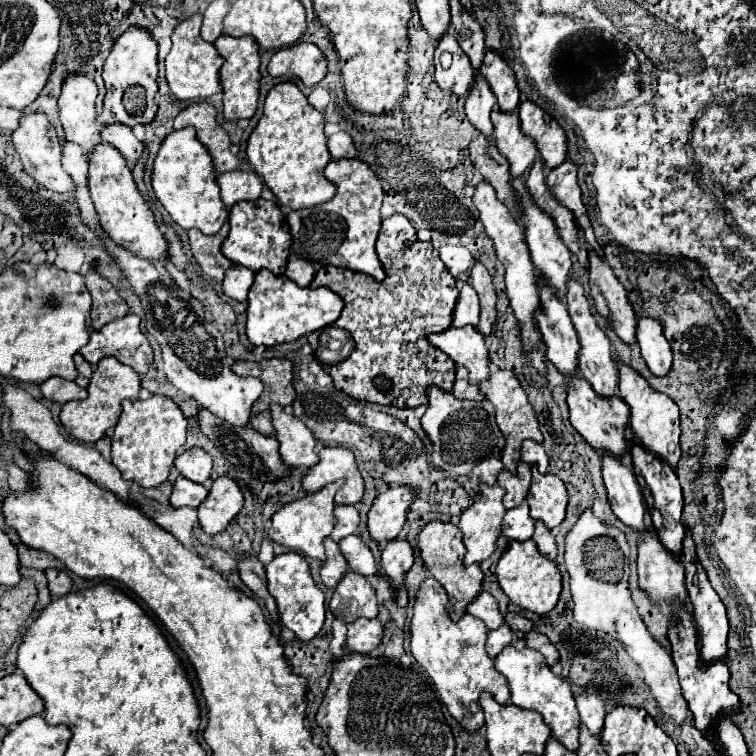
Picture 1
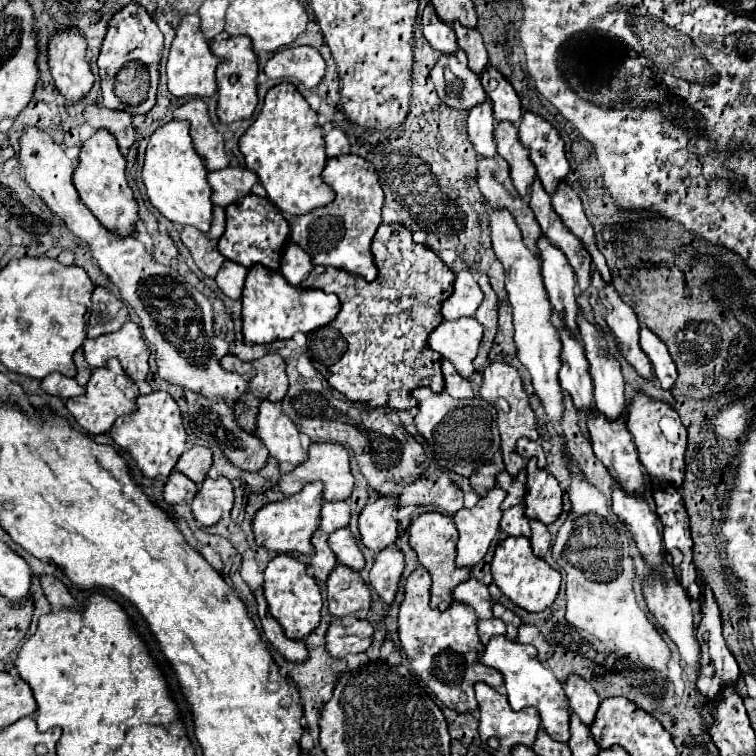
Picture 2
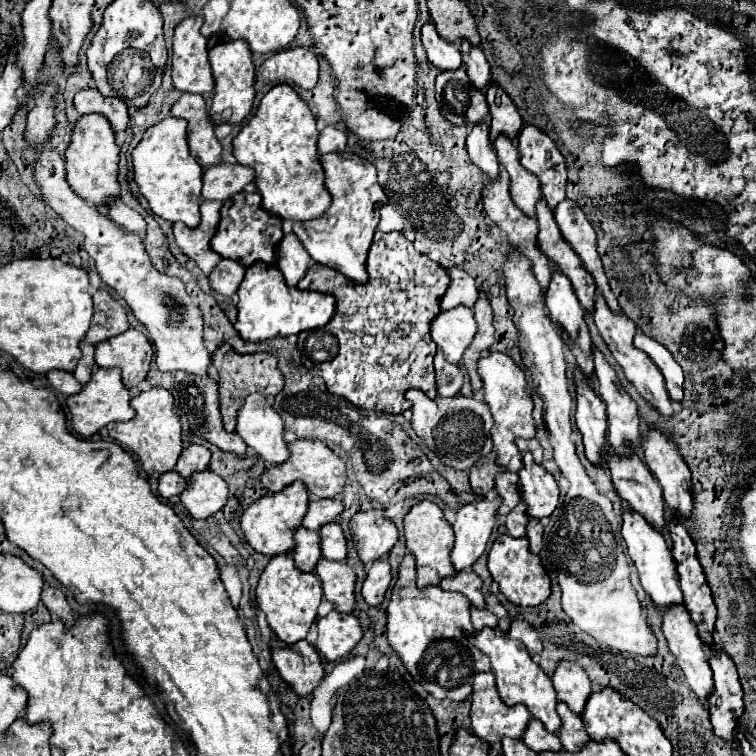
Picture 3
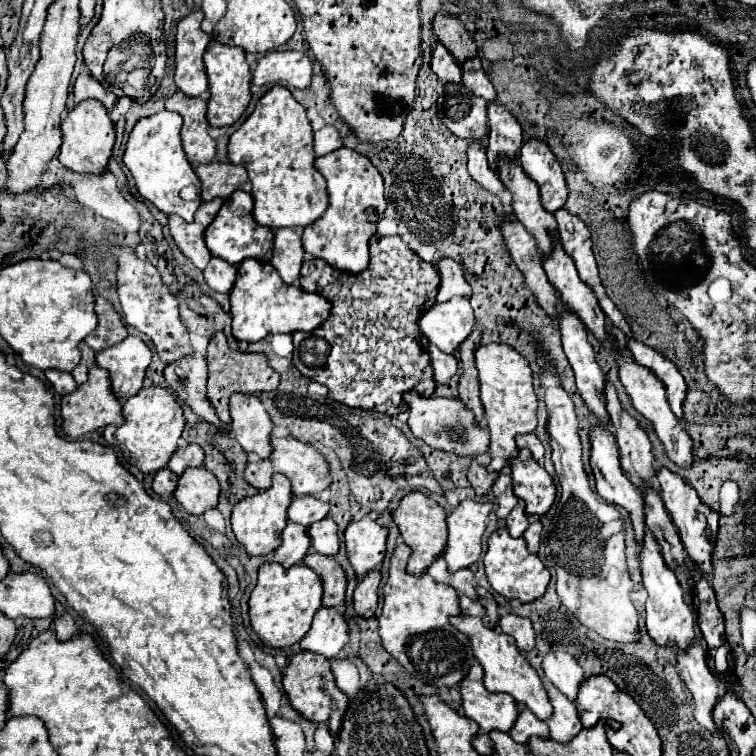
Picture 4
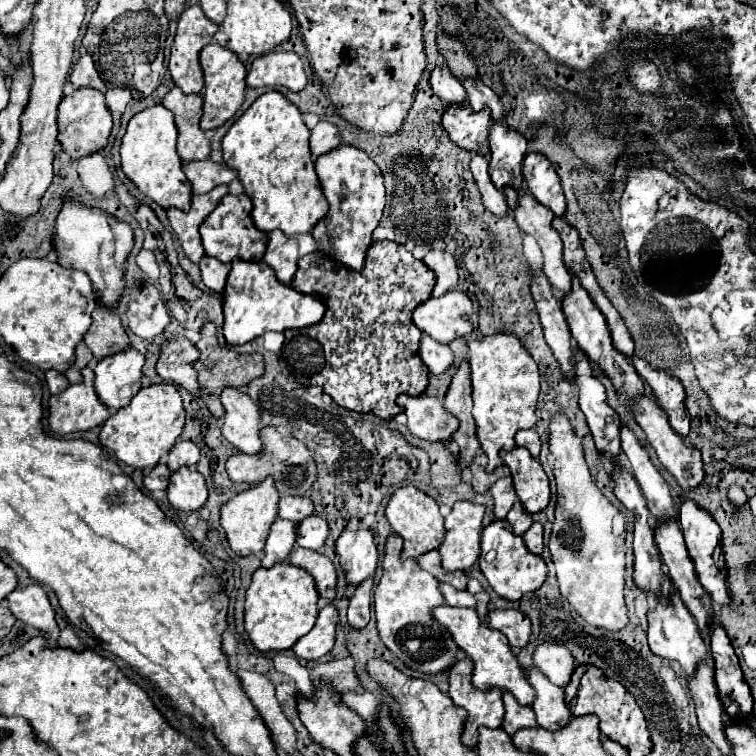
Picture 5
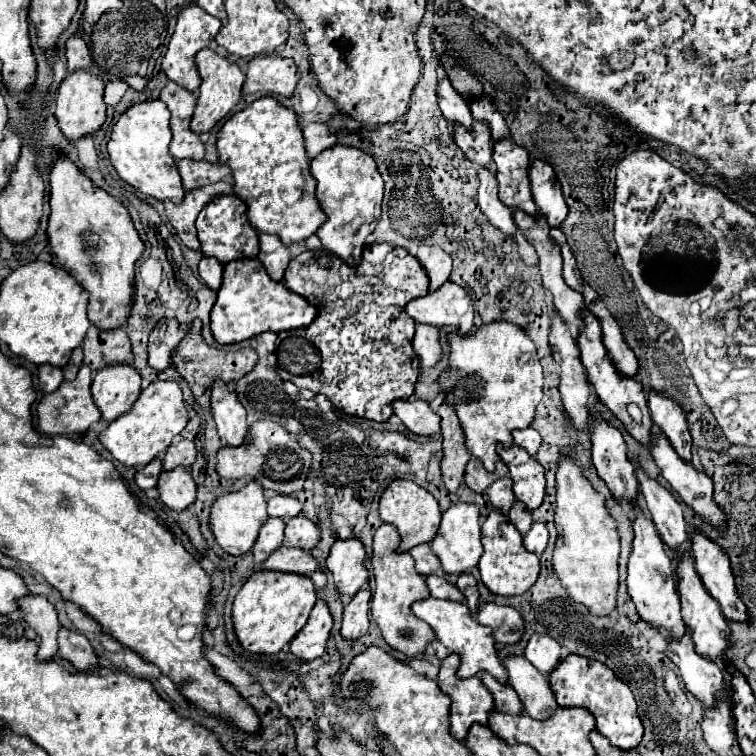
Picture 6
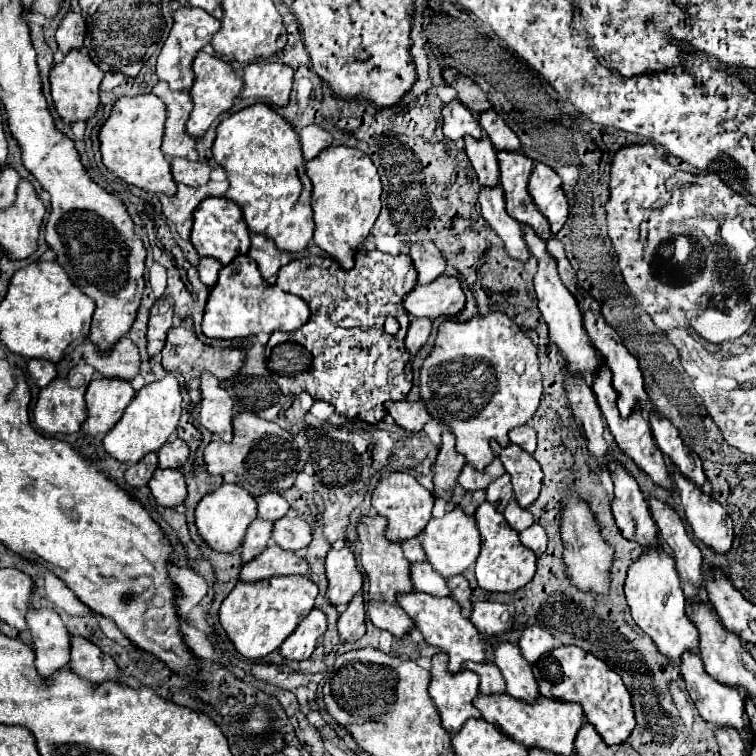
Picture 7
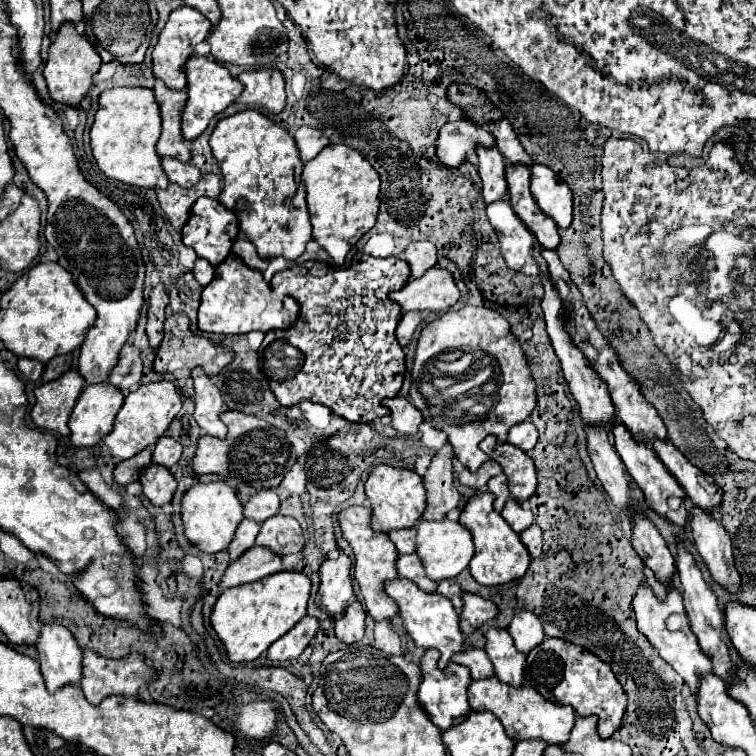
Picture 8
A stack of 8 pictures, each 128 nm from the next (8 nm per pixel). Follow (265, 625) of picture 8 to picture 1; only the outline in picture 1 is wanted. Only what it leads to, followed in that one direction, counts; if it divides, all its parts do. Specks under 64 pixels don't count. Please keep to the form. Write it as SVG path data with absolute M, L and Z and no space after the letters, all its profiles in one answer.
M284 552L276 556L266 566L266 578L268 578L268 592L278 604L278 612L284 626L290 628L302 642L312 640L324 624L324 594L312 580L312 574L304 556L296 552Z

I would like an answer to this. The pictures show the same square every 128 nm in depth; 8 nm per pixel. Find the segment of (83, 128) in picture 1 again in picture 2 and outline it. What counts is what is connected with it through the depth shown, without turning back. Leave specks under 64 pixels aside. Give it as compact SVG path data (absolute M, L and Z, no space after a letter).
M76 28L58 32L50 42L48 64L66 108L84 100L94 84L94 74L84 56L86 40Z

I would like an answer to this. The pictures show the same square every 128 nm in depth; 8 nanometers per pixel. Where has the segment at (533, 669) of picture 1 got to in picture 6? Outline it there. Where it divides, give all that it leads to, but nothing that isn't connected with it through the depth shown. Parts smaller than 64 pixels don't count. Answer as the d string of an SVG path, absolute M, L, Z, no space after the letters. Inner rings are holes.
M428 576L426 584L428 584L430 594L434 598L426 598L426 600L414 602L412 604L412 612L432 626L432 630L438 636L438 640L446 648L450 648L452 652L460 654L462 664L458 668L458 676L460 678L470 678L470 676L476 676L480 672L488 672L500 684L508 684L508 670L504 668L502 660L498 658L498 650L496 650L496 642L494 642L494 636L492 636L492 628L482 626L482 624L478 624L472 618L468 606L462 604L464 602L464 594L454 584L448 584L444 578L438 578L438 576ZM438 598L444 598L444 600L438 600ZM448 600L454 600L454 602L448 602Z

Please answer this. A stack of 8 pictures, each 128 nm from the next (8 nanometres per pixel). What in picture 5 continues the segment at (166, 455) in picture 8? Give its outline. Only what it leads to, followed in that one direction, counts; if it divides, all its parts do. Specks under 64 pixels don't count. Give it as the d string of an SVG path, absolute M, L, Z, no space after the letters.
M178 440L174 444L174 448L168 452L168 468L170 472L174 472L176 468L182 468L182 466L196 466L200 458L200 448L194 444L194 442L184 442L184 440Z

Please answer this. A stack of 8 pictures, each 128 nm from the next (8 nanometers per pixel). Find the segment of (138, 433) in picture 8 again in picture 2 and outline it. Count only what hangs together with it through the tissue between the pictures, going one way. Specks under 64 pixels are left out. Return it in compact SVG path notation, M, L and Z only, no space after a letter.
M152 392L148 396L138 396L136 406L138 410L134 414L120 416L112 424L110 436L120 448L128 450L128 454L134 458L136 466L146 478L168 476L176 466L180 454L186 450L186 430L182 424L180 408L168 392Z

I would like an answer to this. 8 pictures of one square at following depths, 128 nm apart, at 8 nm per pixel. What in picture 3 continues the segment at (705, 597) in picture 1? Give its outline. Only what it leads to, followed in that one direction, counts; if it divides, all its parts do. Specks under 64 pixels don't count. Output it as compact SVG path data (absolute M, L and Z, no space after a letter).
M716 650L712 656L710 656L710 668L714 672L714 690L712 694L708 696L708 712L710 712L710 722L712 722L712 728L714 728L714 734L724 738L724 740L730 740L734 742L736 746L736 740L734 740L734 734L736 734L736 726L744 714L744 702L742 702L742 686L740 686L740 680L738 680L738 670L736 670L736 664L732 662L732 658L726 654L726 652L720 652Z

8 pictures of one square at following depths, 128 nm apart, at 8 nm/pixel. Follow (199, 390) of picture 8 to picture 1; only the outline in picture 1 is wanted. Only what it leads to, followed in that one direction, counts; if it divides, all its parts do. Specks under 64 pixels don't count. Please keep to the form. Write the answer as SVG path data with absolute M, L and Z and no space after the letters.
M272 404L270 412L272 412L272 424L276 428L276 440L280 442L280 456L282 456L282 460L286 464L292 464L294 468L310 468L312 464L316 464L316 460L318 460L318 440L306 428L306 424L302 420L298 420L296 416L284 412L282 406Z

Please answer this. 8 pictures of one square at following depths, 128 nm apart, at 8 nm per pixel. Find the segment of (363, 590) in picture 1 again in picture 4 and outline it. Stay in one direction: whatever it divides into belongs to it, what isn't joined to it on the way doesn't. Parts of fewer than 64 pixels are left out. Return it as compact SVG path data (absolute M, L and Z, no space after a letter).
M310 552L304 558L304 564L308 568L312 568L314 572L318 572L322 576L322 580L324 580L322 606L326 606L326 608L344 606L346 574L344 574L342 566L332 556L324 556L324 554L316 554L316 552Z

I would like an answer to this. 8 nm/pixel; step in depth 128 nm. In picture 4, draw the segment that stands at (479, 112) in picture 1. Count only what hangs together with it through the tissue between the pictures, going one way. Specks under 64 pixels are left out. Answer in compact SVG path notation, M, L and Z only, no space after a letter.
M482 140L472 142L468 146L468 172L470 172L470 176L478 184L482 184L492 194L498 194L504 188L504 184L500 182L498 174L492 172L492 168L488 166L488 160L486 160L486 144Z

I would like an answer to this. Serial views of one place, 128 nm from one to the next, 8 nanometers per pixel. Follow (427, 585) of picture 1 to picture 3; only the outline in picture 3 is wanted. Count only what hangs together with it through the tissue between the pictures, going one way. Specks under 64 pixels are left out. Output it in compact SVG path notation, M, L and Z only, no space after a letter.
M404 556L388 606L388 642L412 678L434 698L464 702L472 694L474 676L492 670L490 660L468 640L468 636L476 632L470 622L470 606L468 598L458 592L446 592L442 588L418 590L414 556Z

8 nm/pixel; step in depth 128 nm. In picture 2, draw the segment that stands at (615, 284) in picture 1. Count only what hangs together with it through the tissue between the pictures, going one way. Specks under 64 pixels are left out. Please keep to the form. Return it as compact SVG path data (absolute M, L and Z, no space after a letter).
M596 268L592 270L590 306L592 306L592 310L594 310L594 318L596 318L596 322L598 322L598 320L606 322L608 330L610 330L612 336L618 340L622 356L624 356L624 358L636 368L636 372L638 372L640 376L650 378L650 376L652 376L652 364L650 364L650 360L648 360L648 356L642 352L642 348L638 346L638 330L640 330L640 326L638 326L636 314L634 314L634 310L632 310L632 308L630 308L630 306L618 296L618 292L614 290L612 284L604 284L604 280L602 280L600 272L596 272Z

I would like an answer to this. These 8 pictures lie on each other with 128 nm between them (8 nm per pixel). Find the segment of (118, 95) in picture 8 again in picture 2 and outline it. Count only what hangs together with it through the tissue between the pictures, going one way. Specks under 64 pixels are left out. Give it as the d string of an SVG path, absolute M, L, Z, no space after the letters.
M172 120L158 128L146 148L146 160L142 170L142 180L146 186L146 194L152 206L166 216L170 222L180 226L194 226L200 232L208 232L212 226L212 188L206 180L208 170L202 158L196 154L190 124L186 120Z

